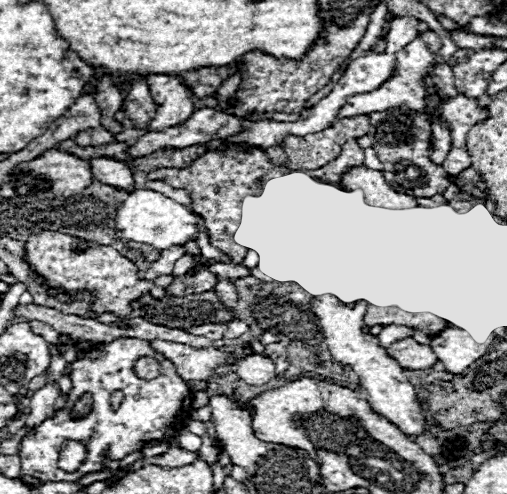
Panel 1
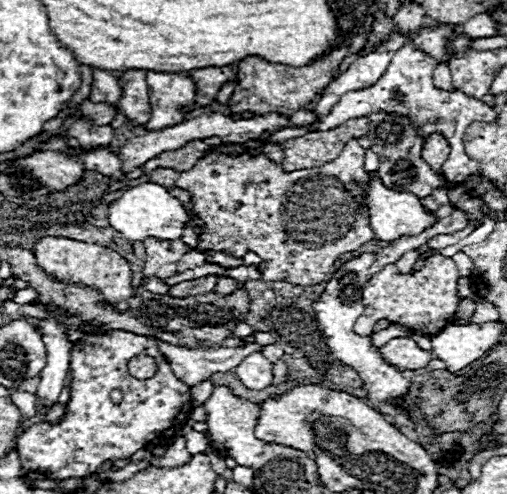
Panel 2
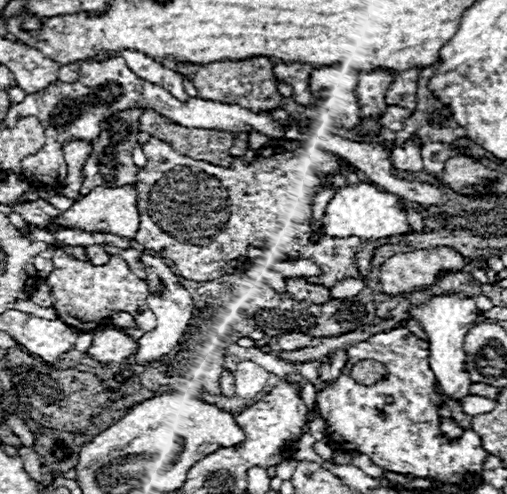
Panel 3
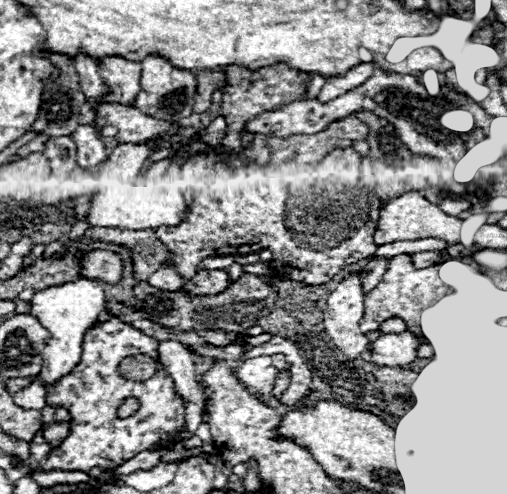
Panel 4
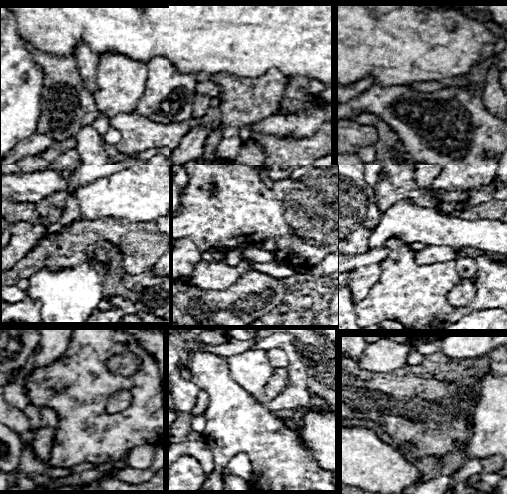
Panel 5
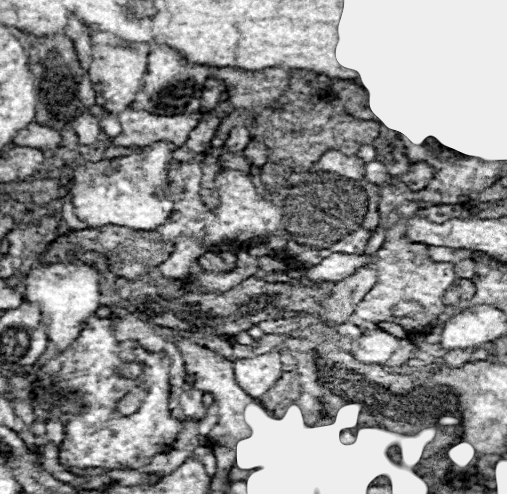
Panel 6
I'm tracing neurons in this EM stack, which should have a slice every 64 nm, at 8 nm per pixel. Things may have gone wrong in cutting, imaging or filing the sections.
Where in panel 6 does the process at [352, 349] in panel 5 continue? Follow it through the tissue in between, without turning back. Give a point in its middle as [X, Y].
[347, 330]

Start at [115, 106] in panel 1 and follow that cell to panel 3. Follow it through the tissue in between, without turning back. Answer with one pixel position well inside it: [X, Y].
[402, 93]

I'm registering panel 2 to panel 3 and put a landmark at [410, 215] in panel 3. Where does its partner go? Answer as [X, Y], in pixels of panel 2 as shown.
[94, 210]

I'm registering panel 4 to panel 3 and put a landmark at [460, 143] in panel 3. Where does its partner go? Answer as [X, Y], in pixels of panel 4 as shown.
[39, 138]

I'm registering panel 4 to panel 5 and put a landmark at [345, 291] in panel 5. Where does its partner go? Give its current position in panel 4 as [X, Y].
[349, 292]

